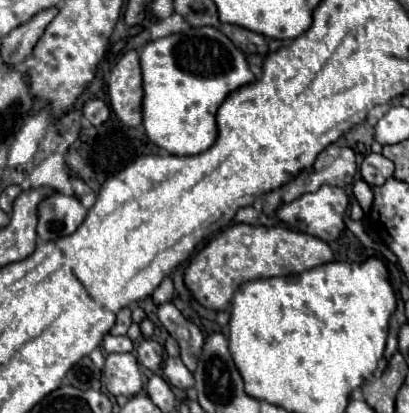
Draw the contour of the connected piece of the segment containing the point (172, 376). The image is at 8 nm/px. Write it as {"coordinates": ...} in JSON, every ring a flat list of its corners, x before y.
{"coordinates":[[169,357,163,365,163,373,165,373,167,381,177,389,187,389,187,387,193,387,193,383,195,383,193,373,183,365,183,361,179,357]]}

